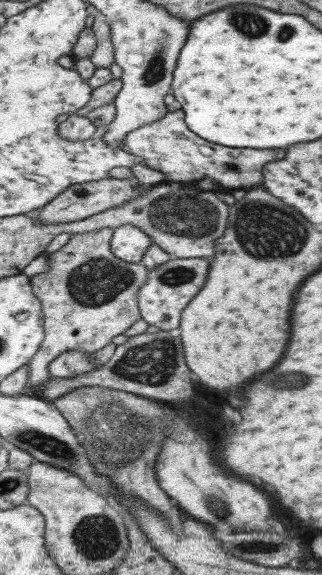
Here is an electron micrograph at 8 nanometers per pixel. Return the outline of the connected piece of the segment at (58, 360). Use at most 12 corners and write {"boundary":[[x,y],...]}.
{"boundary":[[78,349],[48,363],[49,377],[72,379],[96,370]]}

